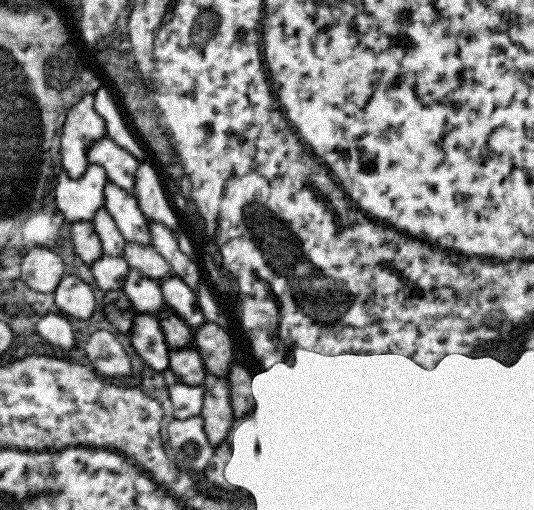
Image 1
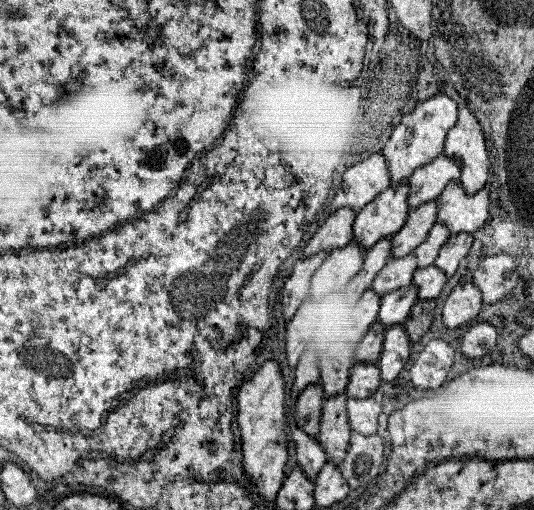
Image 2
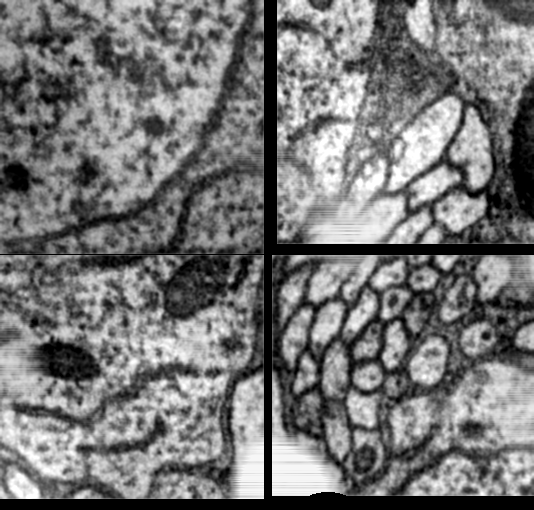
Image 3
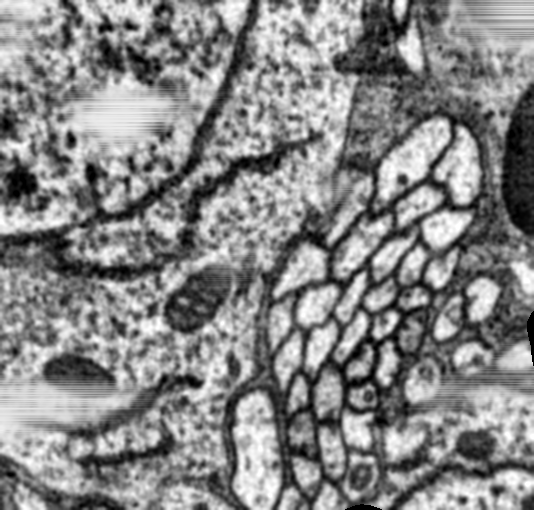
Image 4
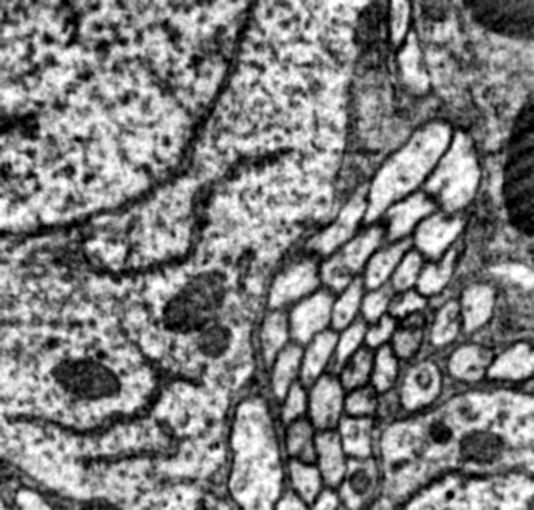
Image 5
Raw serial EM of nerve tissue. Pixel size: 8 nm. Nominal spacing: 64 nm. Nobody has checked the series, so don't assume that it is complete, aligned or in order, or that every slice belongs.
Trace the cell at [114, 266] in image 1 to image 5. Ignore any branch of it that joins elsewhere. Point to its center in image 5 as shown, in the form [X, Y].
[410, 302]

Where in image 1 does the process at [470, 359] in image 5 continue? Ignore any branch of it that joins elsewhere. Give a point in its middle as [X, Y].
[54, 329]

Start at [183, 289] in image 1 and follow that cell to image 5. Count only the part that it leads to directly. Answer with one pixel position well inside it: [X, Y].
[351, 340]

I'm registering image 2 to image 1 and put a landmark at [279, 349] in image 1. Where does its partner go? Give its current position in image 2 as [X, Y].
[234, 337]

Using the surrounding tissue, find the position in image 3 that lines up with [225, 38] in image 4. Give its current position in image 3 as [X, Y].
[221, 37]

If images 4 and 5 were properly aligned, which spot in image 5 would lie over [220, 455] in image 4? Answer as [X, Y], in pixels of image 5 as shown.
[220, 455]

